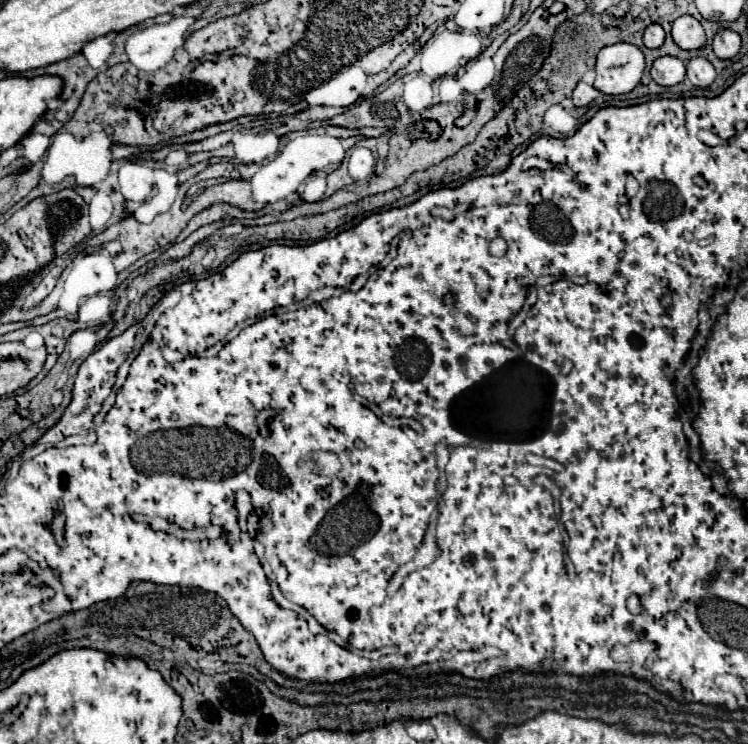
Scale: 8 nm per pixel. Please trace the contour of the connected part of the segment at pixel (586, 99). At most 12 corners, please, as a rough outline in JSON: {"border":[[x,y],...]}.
{"border":[[583,81],[573,89],[573,105],[585,107],[599,97],[593,85]]}

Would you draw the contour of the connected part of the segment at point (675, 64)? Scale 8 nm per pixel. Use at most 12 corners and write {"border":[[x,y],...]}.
{"border":[[671,55],[657,57],[651,77],[663,87],[685,79],[685,63]]}

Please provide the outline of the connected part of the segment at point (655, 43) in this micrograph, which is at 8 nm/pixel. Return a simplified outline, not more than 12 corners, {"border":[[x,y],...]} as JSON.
{"border":[[649,25],[643,33],[645,47],[659,47],[665,39],[663,27]]}

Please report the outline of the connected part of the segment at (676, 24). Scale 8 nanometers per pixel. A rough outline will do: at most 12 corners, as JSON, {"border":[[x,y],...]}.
{"border":[[693,15],[673,21],[673,41],[681,49],[699,49],[705,31]]}

